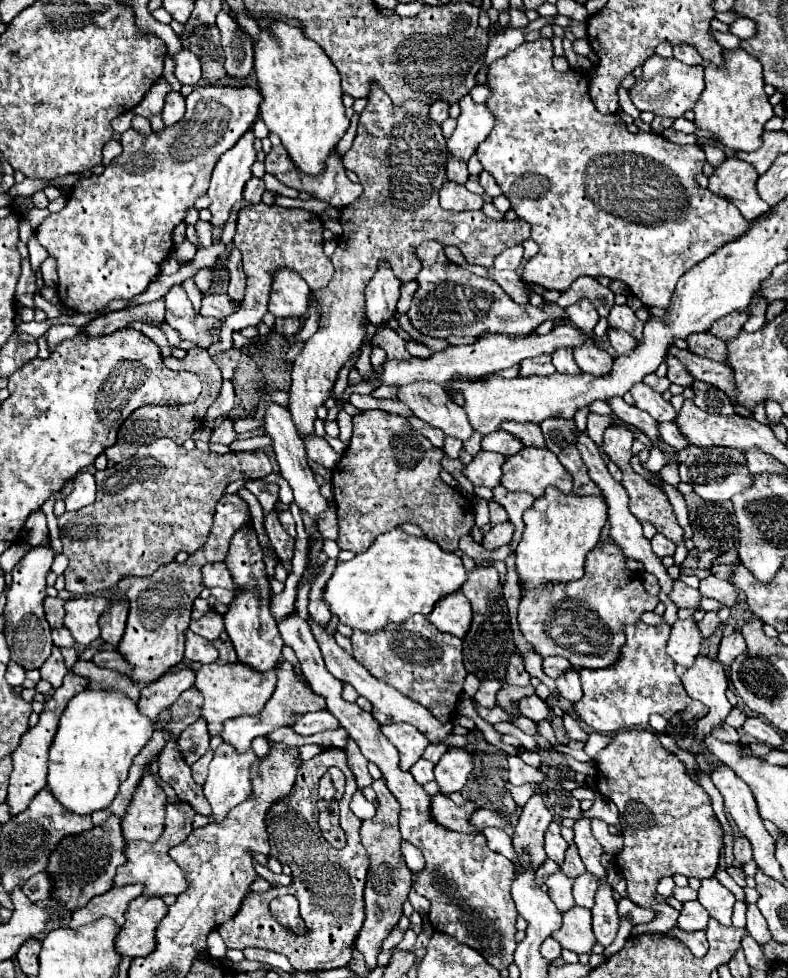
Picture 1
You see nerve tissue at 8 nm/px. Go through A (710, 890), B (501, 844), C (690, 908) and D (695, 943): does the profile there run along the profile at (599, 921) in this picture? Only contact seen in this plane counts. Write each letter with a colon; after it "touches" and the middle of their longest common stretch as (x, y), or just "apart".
A: apart
B: apart
C: apart
D: apart

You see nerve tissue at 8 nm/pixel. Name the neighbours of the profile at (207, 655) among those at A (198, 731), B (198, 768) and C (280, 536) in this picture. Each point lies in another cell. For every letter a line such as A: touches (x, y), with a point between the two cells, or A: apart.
A: apart
B: apart
C: apart

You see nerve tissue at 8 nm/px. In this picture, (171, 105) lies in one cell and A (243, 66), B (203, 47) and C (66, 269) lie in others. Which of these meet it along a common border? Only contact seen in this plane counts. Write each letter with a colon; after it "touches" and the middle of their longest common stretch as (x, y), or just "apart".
A: apart
B: apart
C: touches (182, 116)

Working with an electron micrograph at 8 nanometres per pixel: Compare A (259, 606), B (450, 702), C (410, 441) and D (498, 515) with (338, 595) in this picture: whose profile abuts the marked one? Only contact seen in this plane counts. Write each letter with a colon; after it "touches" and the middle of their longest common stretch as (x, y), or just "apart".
A: apart
B: touches (388, 624)
C: touches (375, 539)
D: apart

